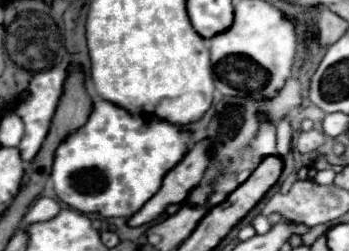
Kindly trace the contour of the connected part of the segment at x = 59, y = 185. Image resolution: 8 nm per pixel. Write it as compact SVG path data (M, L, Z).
M95 101L93 113L79 131L55 151L51 179L57 197L81 213L131 217L161 187L163 177L183 159L195 137L155 117L133 117L109 101Z

